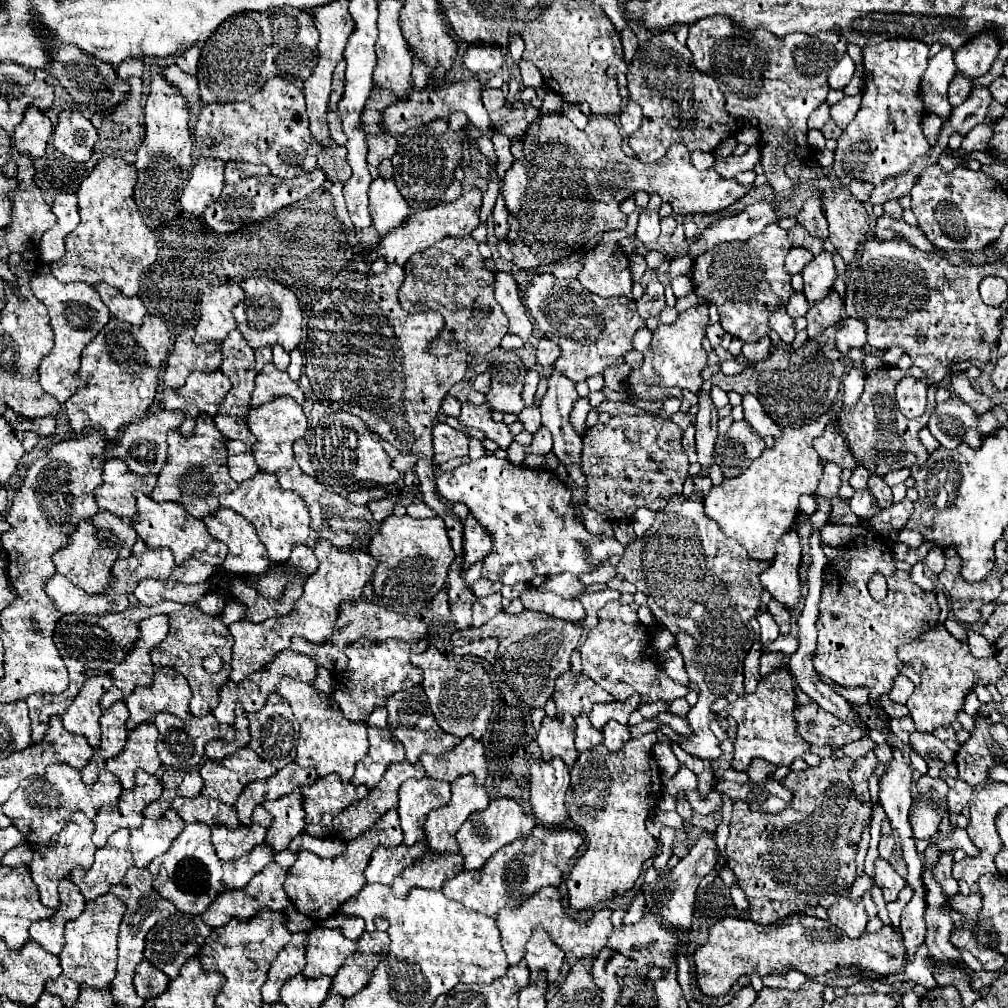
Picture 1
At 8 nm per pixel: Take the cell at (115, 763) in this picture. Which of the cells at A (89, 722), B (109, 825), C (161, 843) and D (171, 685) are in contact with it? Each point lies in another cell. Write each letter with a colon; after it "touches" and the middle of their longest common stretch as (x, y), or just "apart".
A: apart
B: touches (134, 777)
C: apart
D: touches (141, 723)

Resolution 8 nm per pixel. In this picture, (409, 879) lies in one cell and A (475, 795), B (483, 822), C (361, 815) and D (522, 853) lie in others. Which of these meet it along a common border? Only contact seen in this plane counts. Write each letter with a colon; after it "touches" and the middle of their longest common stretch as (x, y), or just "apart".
A: touches (442, 853)
B: touches (462, 860)
C: apart
D: touches (449, 879)

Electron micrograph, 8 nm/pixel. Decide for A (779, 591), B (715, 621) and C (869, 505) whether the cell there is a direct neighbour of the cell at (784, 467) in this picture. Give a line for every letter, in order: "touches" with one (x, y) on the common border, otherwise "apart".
A: touches (777, 542)
B: touches (730, 537)
C: apart

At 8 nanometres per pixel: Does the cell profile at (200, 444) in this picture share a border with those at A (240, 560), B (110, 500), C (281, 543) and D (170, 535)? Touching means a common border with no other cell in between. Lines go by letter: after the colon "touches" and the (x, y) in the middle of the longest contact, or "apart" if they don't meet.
A: touches (210, 515)
B: touches (154, 487)
C: touches (226, 492)
D: touches (177, 503)

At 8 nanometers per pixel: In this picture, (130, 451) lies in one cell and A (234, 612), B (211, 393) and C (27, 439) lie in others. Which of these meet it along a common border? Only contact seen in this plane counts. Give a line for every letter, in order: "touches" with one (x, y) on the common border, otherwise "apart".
A: apart
B: touches (184, 419)
C: apart

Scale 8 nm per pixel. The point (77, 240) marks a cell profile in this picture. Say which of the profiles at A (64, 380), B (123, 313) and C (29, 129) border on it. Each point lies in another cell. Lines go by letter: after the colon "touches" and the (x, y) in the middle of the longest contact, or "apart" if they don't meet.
A: touches (72, 283)
B: touches (119, 290)
C: apart

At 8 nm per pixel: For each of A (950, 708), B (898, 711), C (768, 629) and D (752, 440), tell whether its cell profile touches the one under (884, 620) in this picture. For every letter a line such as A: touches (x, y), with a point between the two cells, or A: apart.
A: touches (912, 641)
B: touches (883, 706)
C: apart
D: apart

